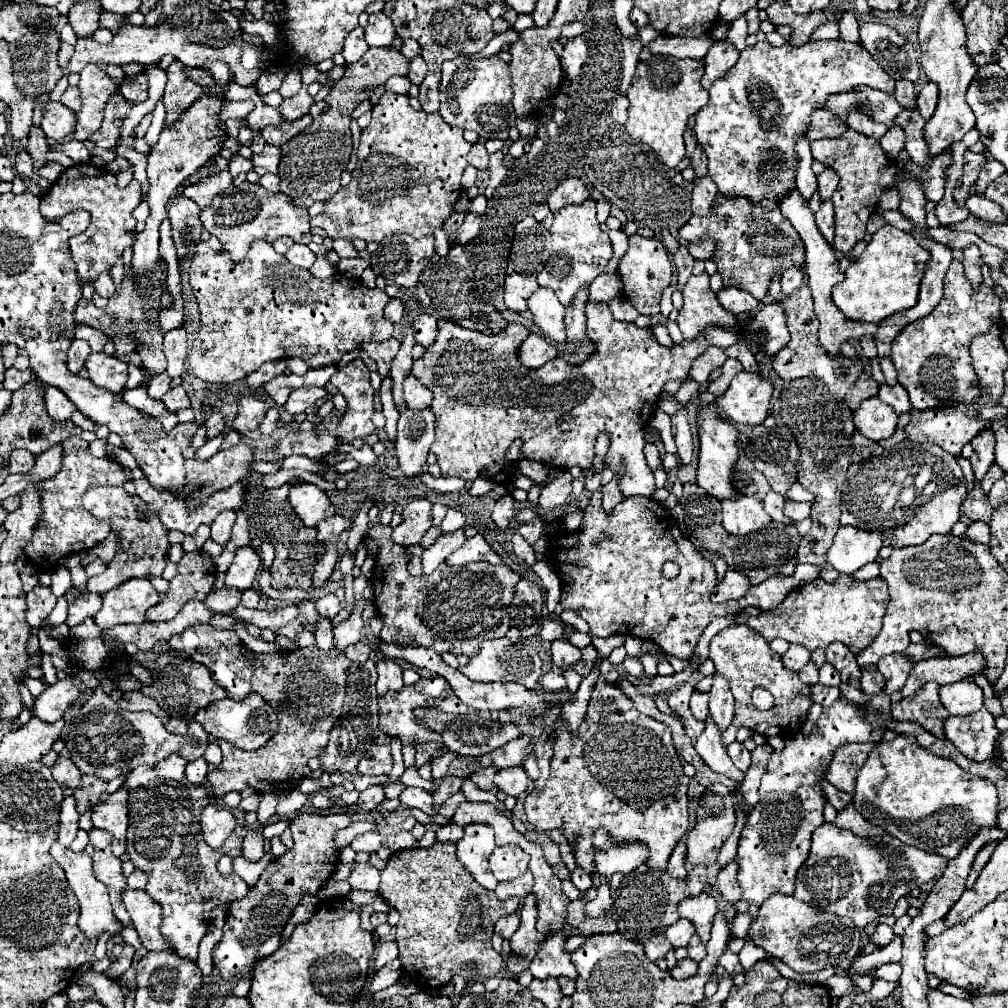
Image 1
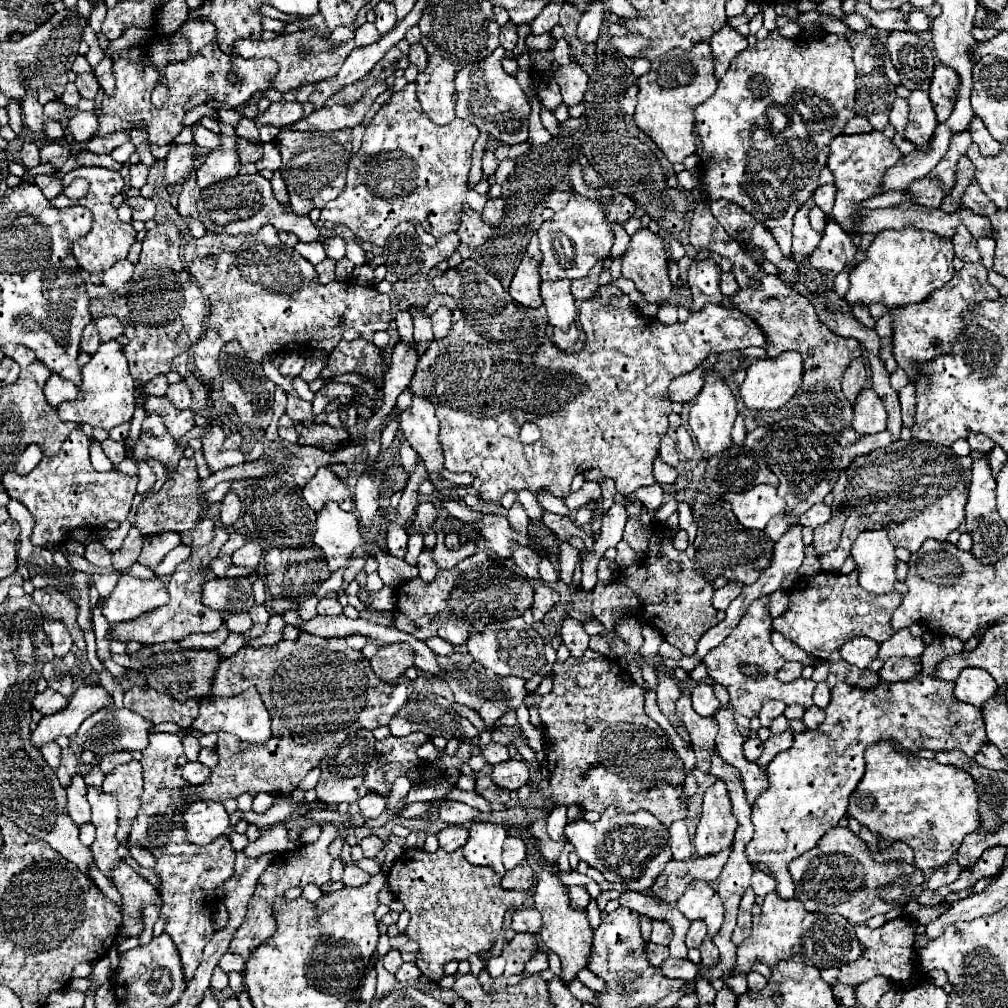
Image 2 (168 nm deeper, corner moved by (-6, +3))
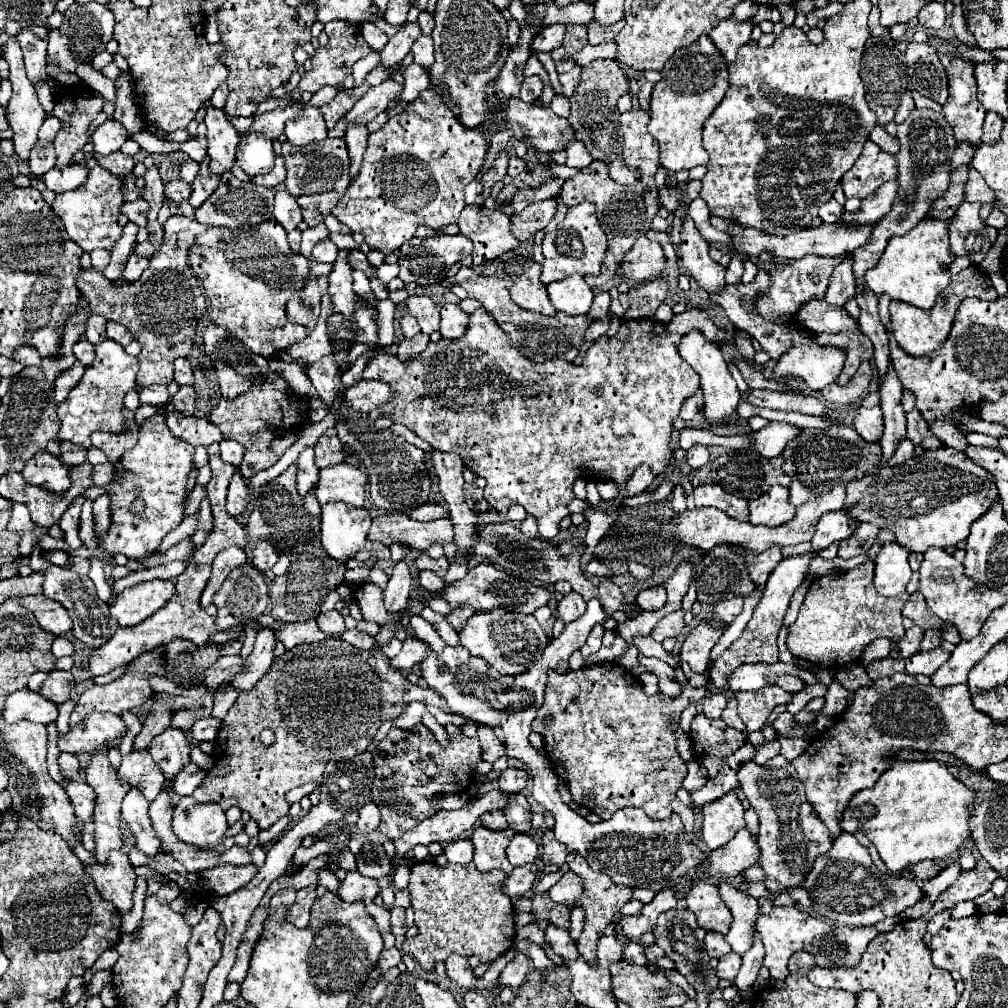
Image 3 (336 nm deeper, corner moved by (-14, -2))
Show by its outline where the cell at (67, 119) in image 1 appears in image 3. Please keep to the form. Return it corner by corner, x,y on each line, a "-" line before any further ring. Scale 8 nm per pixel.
107,119
101,127
95,129
93,133
93,145
95,145
95,151
101,153
101,155
109,155
109,153
115,153
119,151
119,147
127,141
127,131
125,127
115,121
115,119

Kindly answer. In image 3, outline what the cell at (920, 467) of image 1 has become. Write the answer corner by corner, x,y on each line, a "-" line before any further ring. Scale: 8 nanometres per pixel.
941,447
937,453
923,453
903,465
887,467
879,477
867,475
853,481
847,485
843,511
881,529
893,529
899,545
925,553
929,547
949,547
965,541
973,521
987,513
995,501
999,501
999,491
991,473
963,457
961,451

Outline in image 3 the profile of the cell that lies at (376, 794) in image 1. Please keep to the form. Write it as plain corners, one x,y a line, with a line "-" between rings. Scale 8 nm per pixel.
369,801
359,809
357,829
369,833
369,831
375,831
377,827
379,827
379,809
373,805
373,801

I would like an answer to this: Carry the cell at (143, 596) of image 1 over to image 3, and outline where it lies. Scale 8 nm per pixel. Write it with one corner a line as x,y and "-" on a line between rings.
163,579
141,581
121,591
111,605
111,615
117,617
121,627
133,627
161,609
173,595
173,583

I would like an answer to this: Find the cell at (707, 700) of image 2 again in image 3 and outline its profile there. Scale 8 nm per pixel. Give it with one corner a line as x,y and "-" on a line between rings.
713,693
713,695
703,699
703,713
711,719
717,719
717,717
721,717
725,703
727,703
727,697
723,693

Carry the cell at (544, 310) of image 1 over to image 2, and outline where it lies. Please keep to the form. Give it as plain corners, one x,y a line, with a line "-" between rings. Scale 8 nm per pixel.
569,280
541,282
541,298
543,298
543,306
547,308
549,324
563,332
577,318
577,308
575,308
575,300
571,296
569,284
571,284

